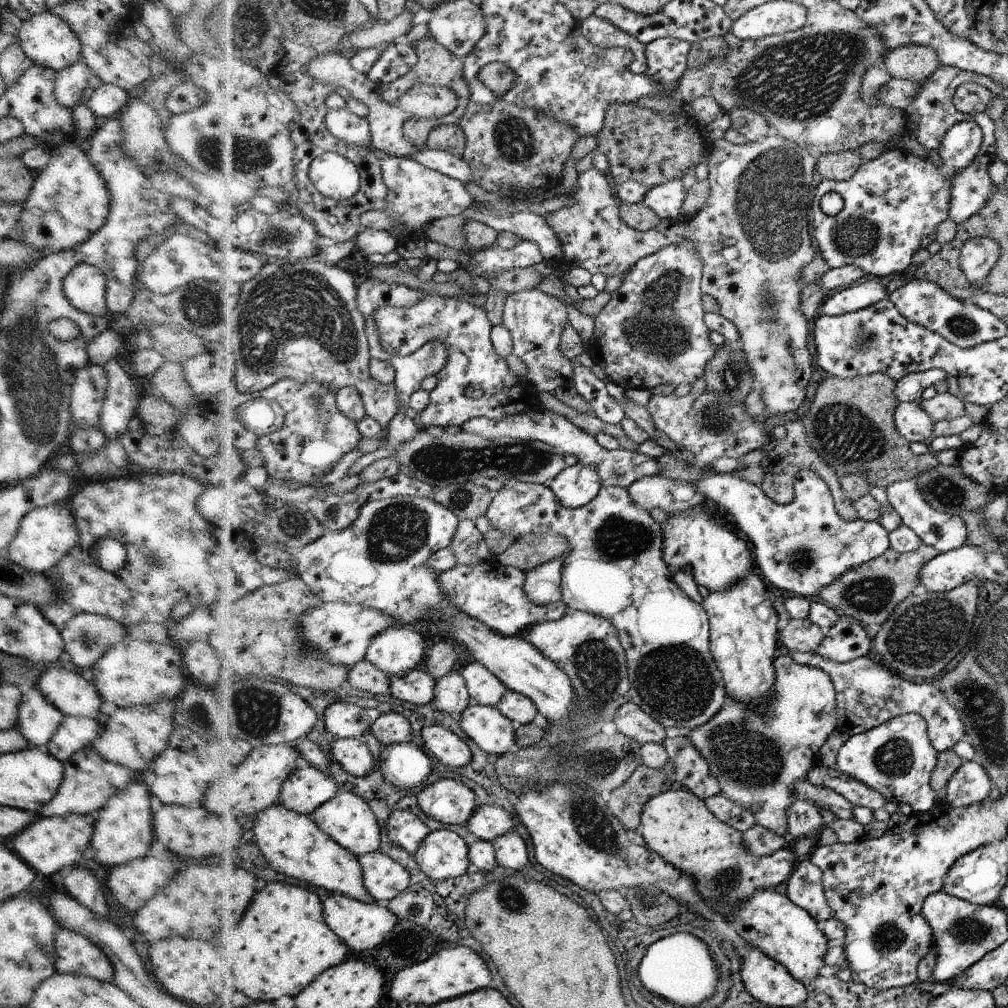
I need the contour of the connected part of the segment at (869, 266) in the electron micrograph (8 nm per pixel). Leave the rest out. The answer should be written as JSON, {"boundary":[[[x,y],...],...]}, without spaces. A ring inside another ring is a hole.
{"boundary":[[[977,121],[961,122],[950,128],[945,139],[942,140],[936,158],[942,166],[934,166],[930,158],[918,158],[905,150],[884,151],[878,158],[862,163],[860,170],[850,180],[836,182],[835,180],[821,180],[818,183],[818,196],[814,196],[814,238],[822,258],[830,269],[842,266],[856,266],[862,268],[865,274],[874,274],[886,278],[891,274],[903,272],[912,263],[912,256],[918,250],[928,248],[937,238],[937,228],[949,218],[950,192],[954,176],[970,167],[982,144],[982,129]],[[836,192],[844,201],[844,206],[835,216],[829,216],[820,208],[820,198],[824,194]]]}

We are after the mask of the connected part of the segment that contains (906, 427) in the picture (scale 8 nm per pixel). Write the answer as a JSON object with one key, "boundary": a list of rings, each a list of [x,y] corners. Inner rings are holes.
{"boundary":[[[918,402],[899,403],[894,416],[898,432],[913,443],[929,443],[934,436],[936,423]]]}

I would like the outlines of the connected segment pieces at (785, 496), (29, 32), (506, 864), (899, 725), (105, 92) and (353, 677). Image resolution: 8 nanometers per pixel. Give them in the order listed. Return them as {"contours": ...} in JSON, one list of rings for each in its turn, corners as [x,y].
{"contours":[[[[790,419],[785,424],[786,437],[784,440],[780,440],[772,446],[771,450],[767,452],[766,460],[762,463],[764,468],[764,479],[762,480],[762,492],[766,493],[766,496],[770,497],[770,500],[776,502],[776,504],[784,505],[794,500],[794,486],[796,481],[800,480],[800,475],[803,469],[812,470],[812,472],[818,473],[818,476],[822,477],[822,480],[826,481],[829,488],[832,490],[833,499],[836,501],[837,511],[840,513],[844,520],[853,521],[857,518],[857,510],[853,505],[852,500],[844,494],[840,484],[840,476],[836,470],[826,464],[820,454],[816,454],[816,450],[812,446],[808,446],[806,442],[806,432],[804,432],[804,423],[802,420]]],[[[48,8],[42,14],[32,15],[30,19],[23,21],[16,35],[22,52],[32,60],[34,65],[60,72],[80,60],[82,50],[80,39],[63,18],[48,12]]],[[[516,830],[496,836],[494,840],[490,840],[490,844],[496,850],[499,871],[518,872],[518,870],[524,870],[526,866],[530,866],[526,842]]],[[[903,714],[872,730],[851,736],[838,753],[837,769],[881,792],[887,801],[908,804],[914,813],[929,812],[938,804],[946,804],[938,800],[938,792],[934,792],[932,784],[938,759],[925,717]]],[[[102,83],[93,90],[87,107],[101,121],[120,115],[129,99],[127,90],[112,83]]],[[[368,659],[352,666],[348,680],[349,688],[352,686],[352,688],[360,688],[372,694],[392,696],[389,674]]]]}

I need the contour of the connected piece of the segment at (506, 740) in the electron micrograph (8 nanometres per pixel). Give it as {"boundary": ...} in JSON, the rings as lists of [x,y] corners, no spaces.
{"boundary":[[[472,702],[458,720],[470,738],[488,754],[502,756],[517,749],[517,724],[494,706]]]}

